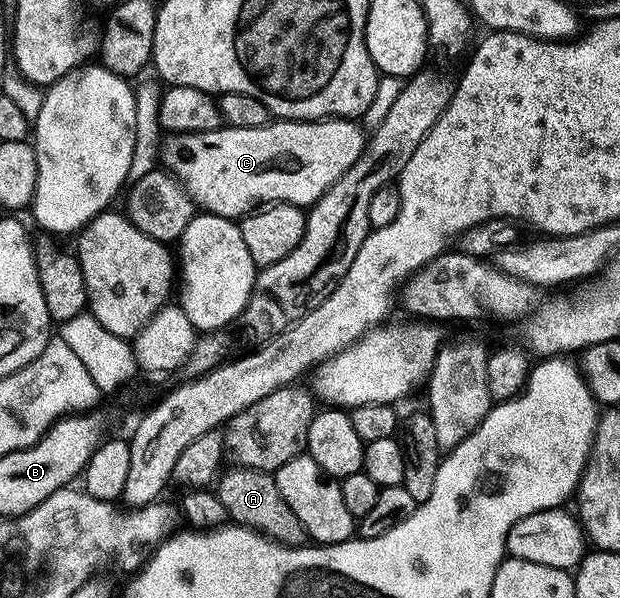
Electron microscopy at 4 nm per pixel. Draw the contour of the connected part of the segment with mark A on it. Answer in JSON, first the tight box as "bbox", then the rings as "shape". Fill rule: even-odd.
{"bbox":[215,466,306,547],"shape":[[[238,466],[227,470],[218,477],[215,493],[218,505],[223,506],[232,523],[250,528],[251,531],[256,531],[267,539],[275,540],[287,547],[300,547],[306,541],[306,532],[300,526],[297,514],[289,509],[289,504],[281,497],[272,473]]]}

